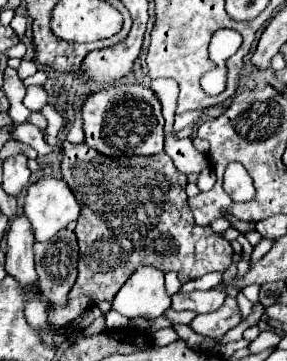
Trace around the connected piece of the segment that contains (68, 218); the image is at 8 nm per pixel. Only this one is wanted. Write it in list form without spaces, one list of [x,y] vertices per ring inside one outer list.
[[[43,177],[27,189],[23,213],[33,227],[35,241],[49,241],[59,229],[65,229],[71,221],[75,221],[79,217],[79,203],[75,201],[75,195],[71,193],[71,189],[67,187],[67,183],[63,179]]]

